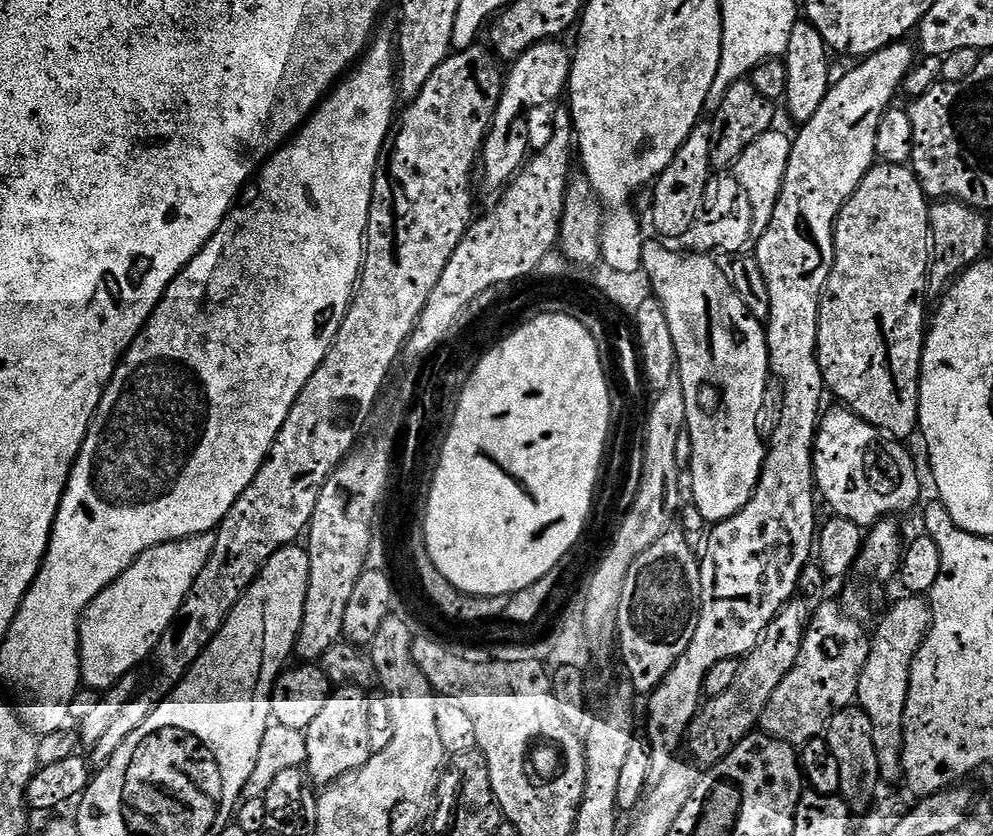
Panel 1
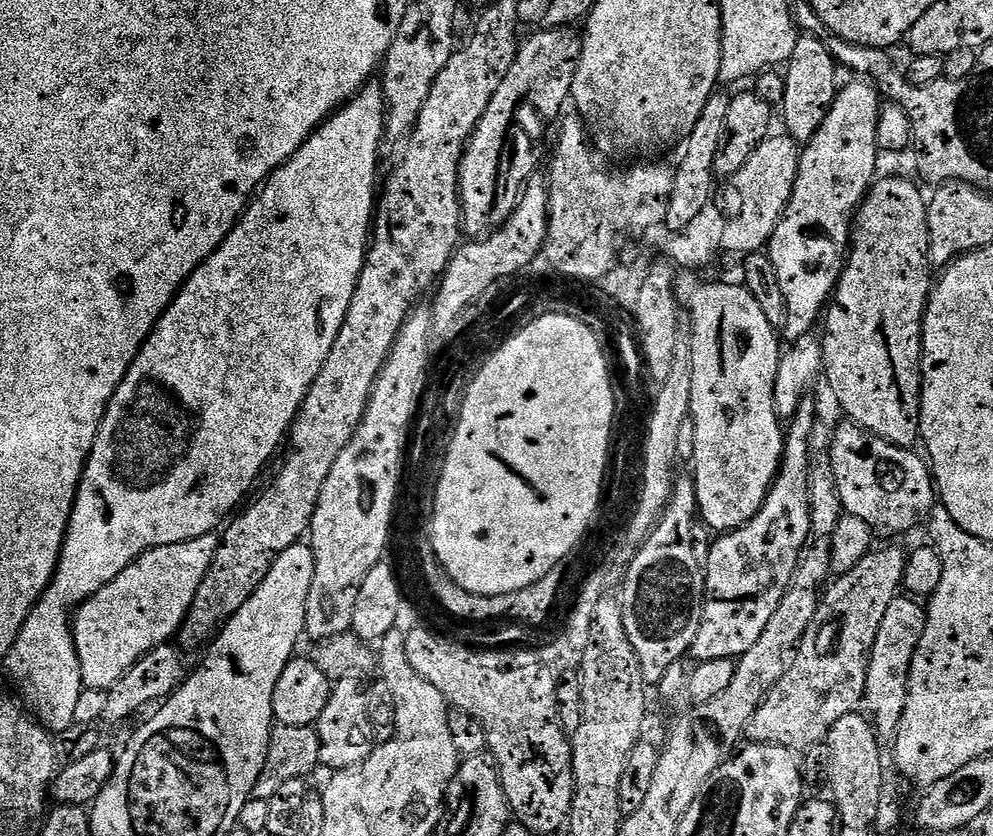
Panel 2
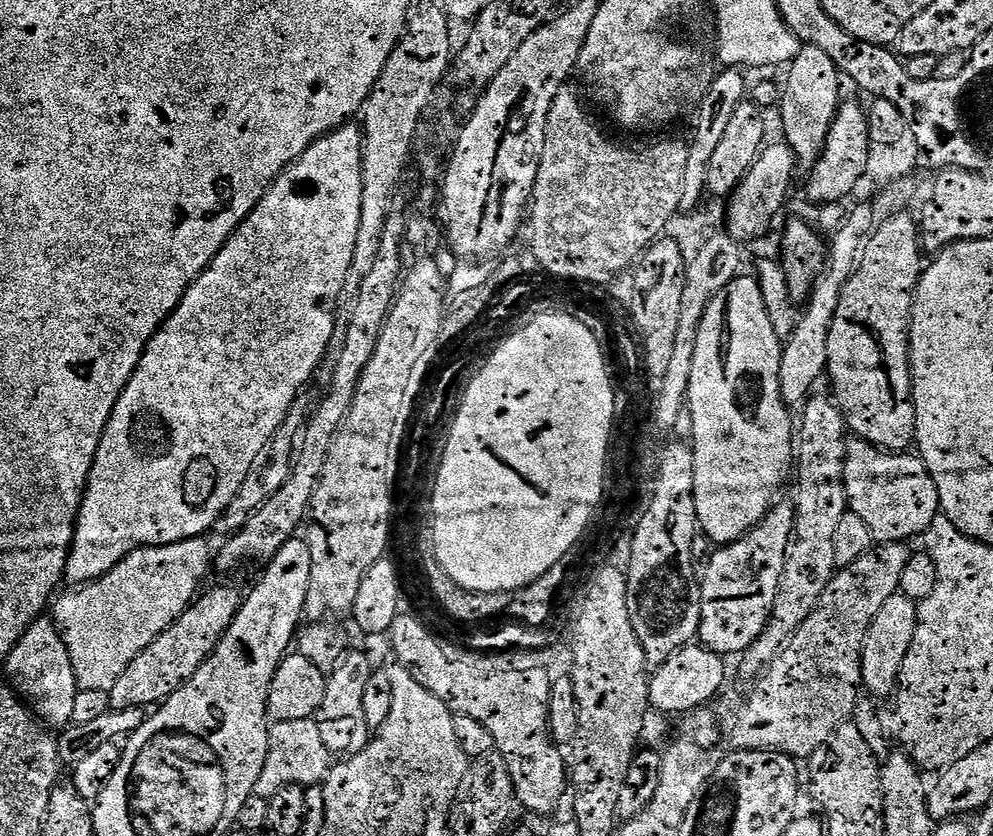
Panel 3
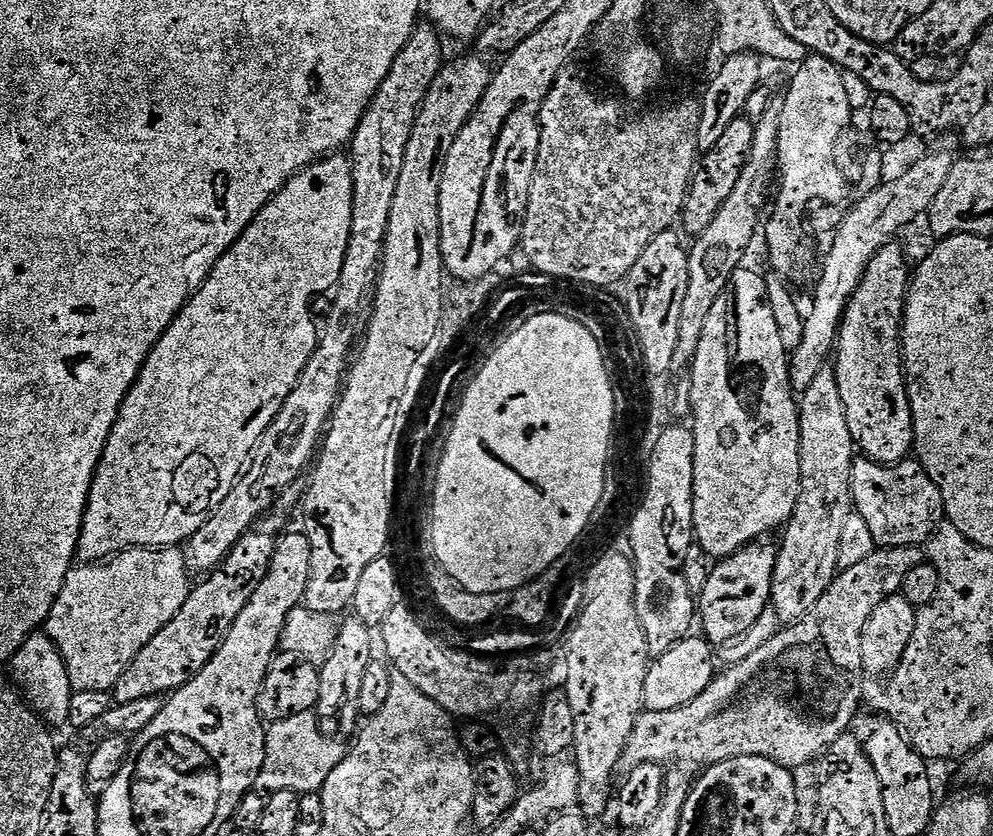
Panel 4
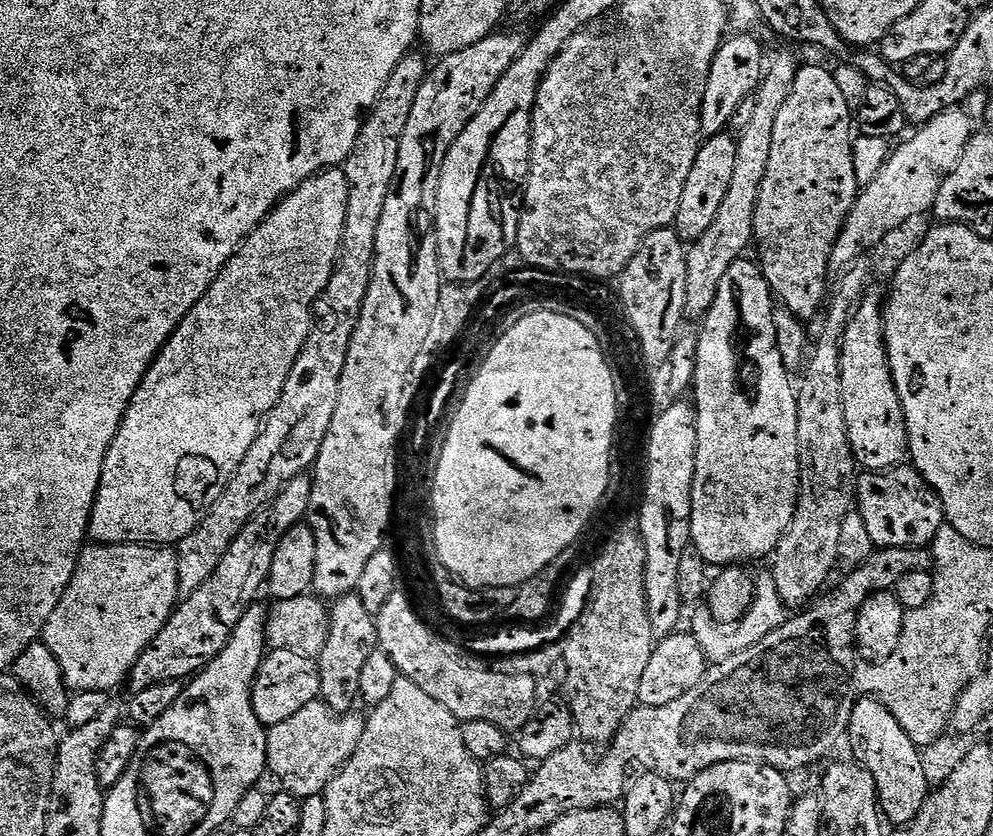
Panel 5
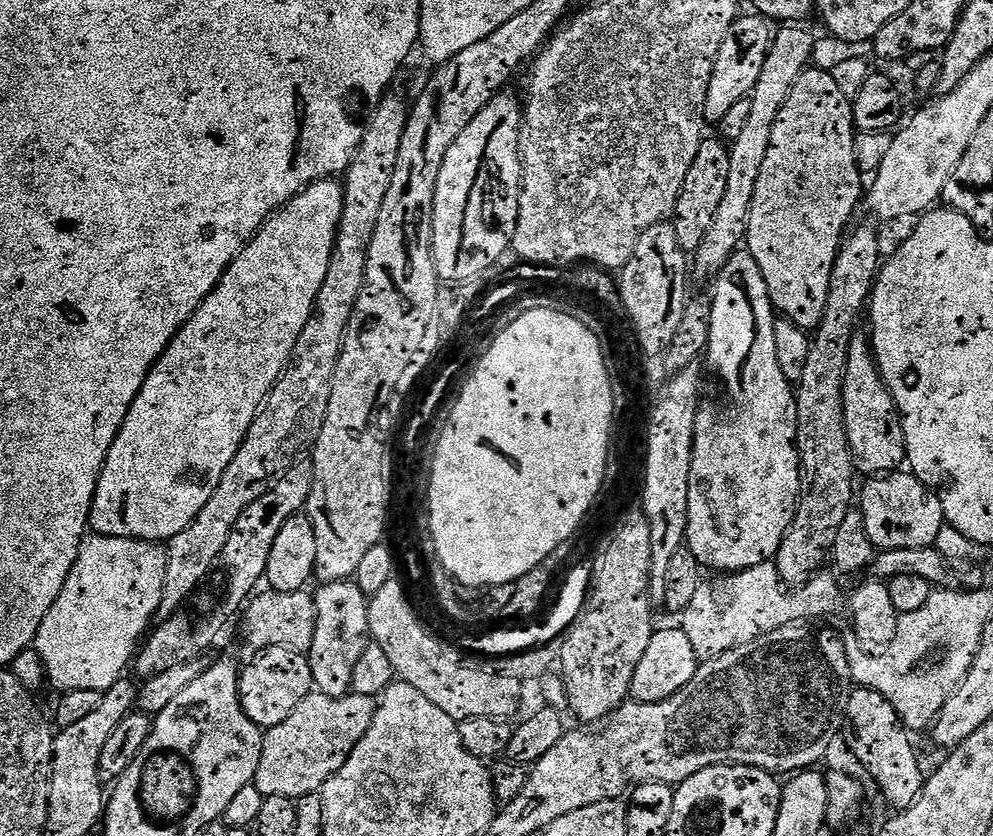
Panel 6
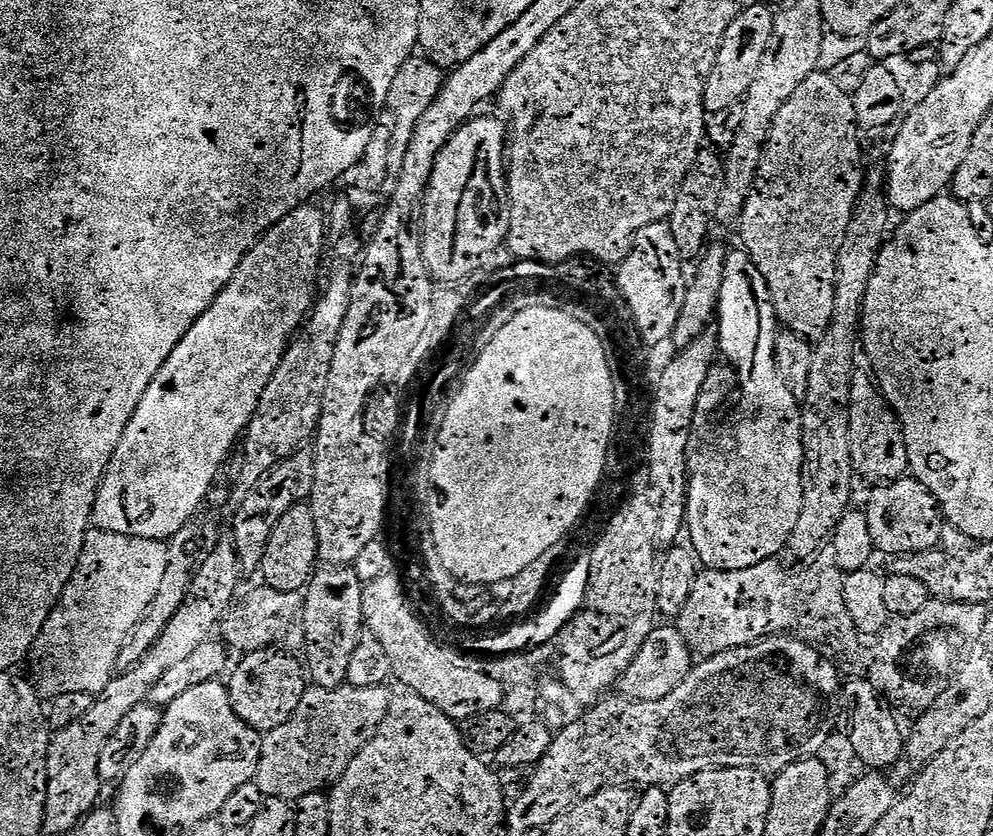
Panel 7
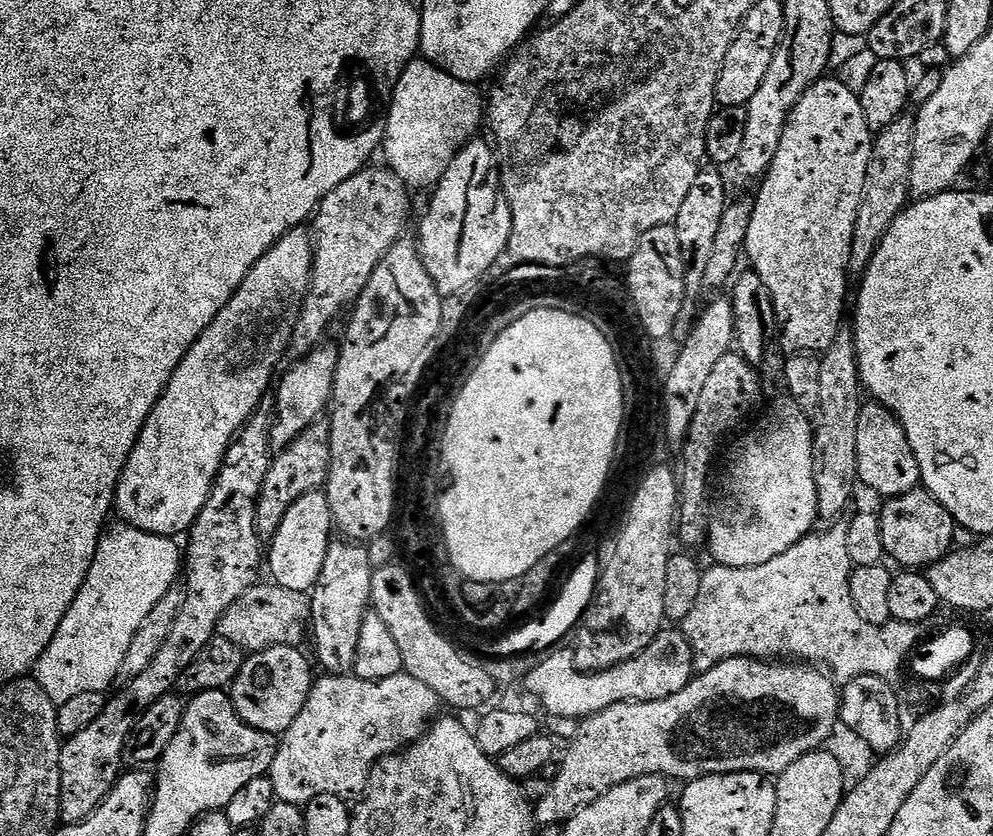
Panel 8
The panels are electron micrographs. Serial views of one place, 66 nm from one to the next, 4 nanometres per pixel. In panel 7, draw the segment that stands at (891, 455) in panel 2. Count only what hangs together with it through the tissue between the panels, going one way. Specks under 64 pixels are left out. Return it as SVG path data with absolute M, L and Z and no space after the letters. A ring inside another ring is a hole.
M905 478L873 487L871 490L872 497L868 500L866 511L870 522L870 538L874 538L877 553L885 552L888 558L895 558L941 547L940 539L946 521L943 512L940 511L940 503L936 501L934 494L930 494L930 490L926 490L926 486L922 486L914 478Z

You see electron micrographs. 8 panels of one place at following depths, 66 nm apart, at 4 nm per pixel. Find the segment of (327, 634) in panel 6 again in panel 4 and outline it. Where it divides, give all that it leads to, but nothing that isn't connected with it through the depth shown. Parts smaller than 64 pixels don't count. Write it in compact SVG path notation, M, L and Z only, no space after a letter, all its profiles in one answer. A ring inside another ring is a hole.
M349 618L348 621L343 621L340 624L338 638L334 642L326 662L319 665L318 702L314 711L320 722L320 729L330 737L345 738L344 736L348 735L351 737L361 727L362 717L358 698L362 678L366 675L366 666L370 666L370 662L374 658L372 632L373 629L361 620Z

